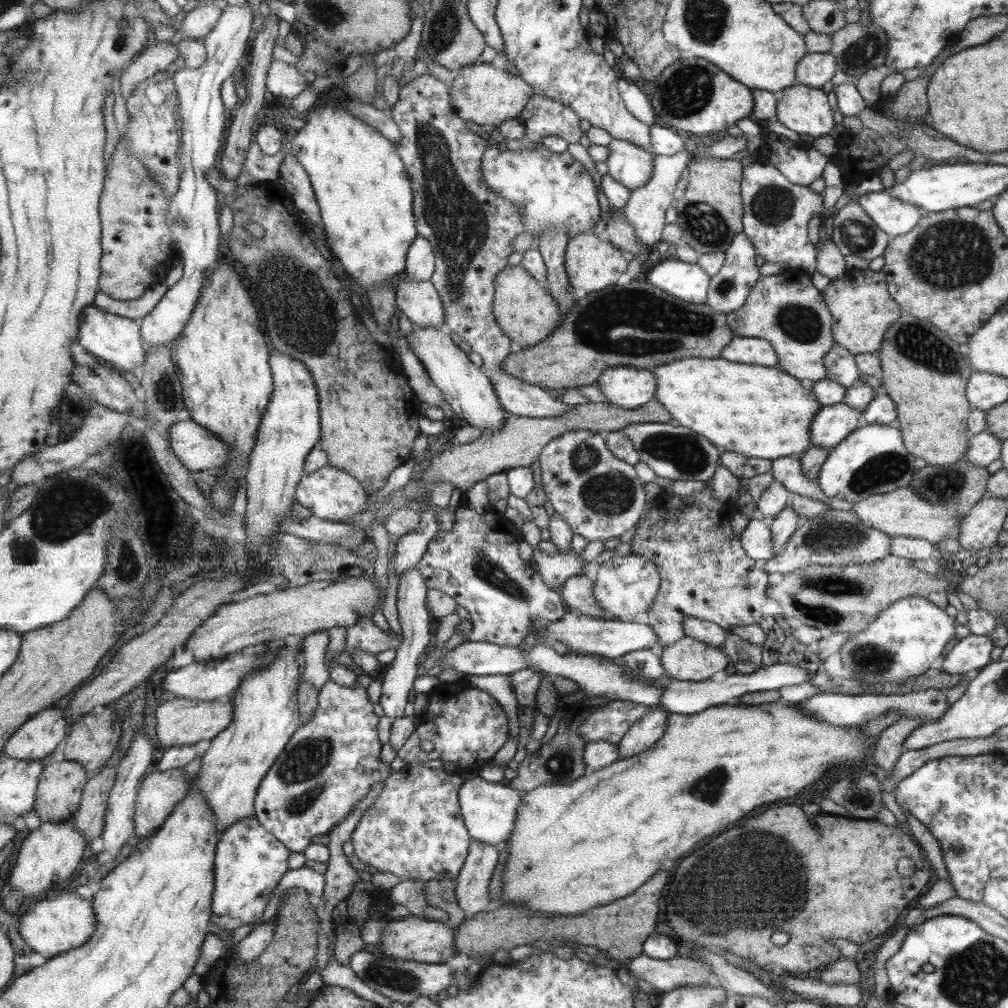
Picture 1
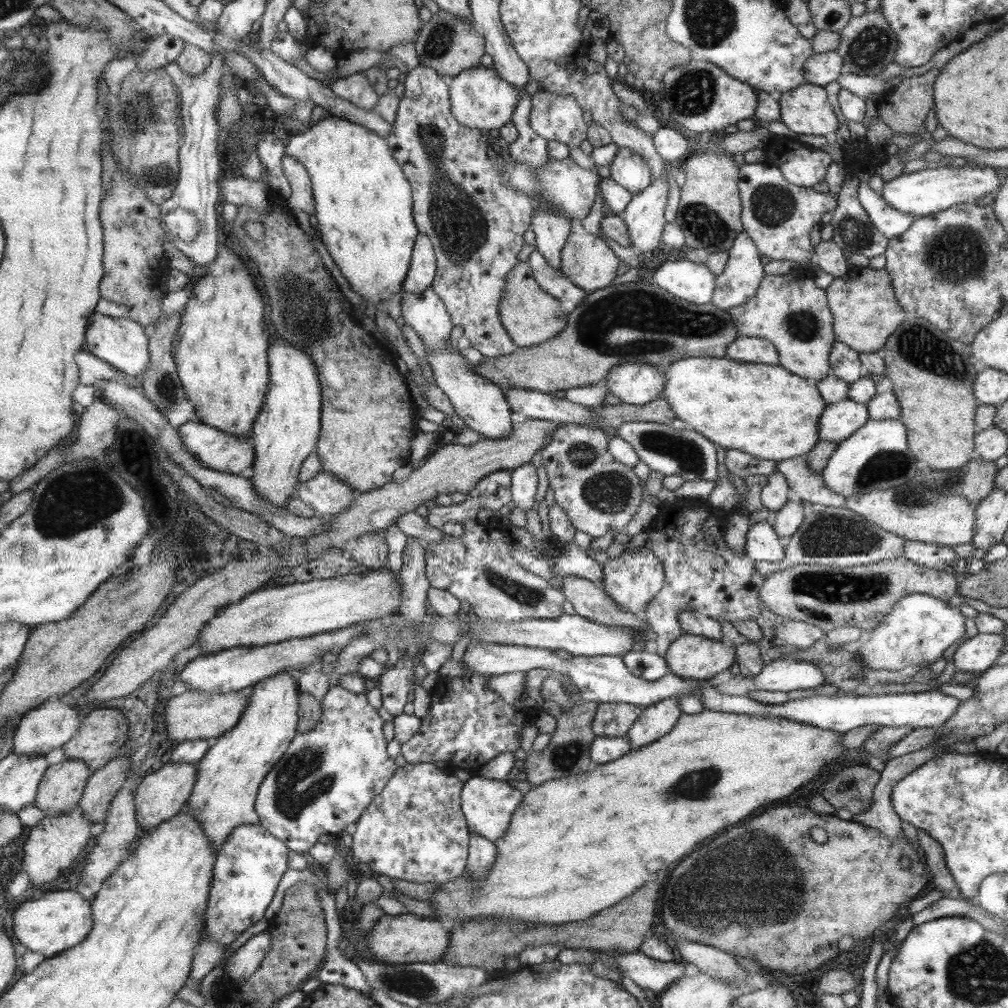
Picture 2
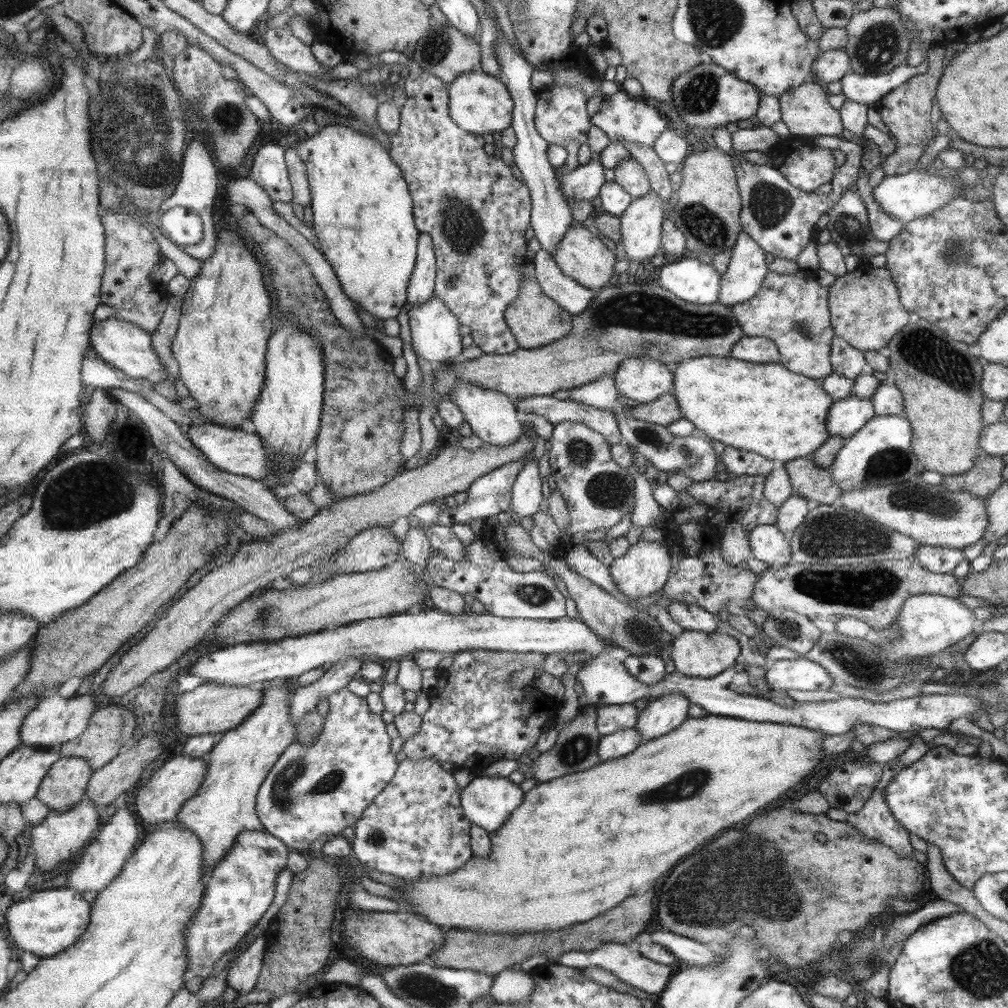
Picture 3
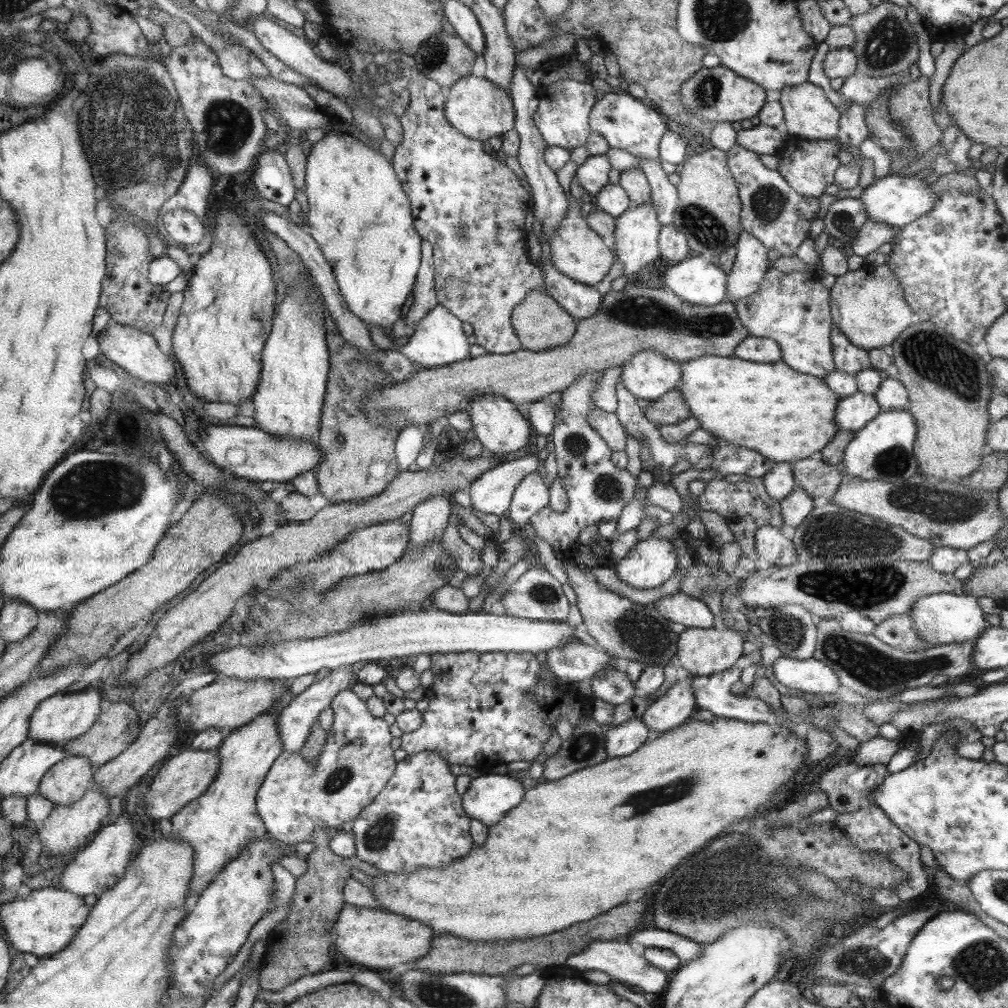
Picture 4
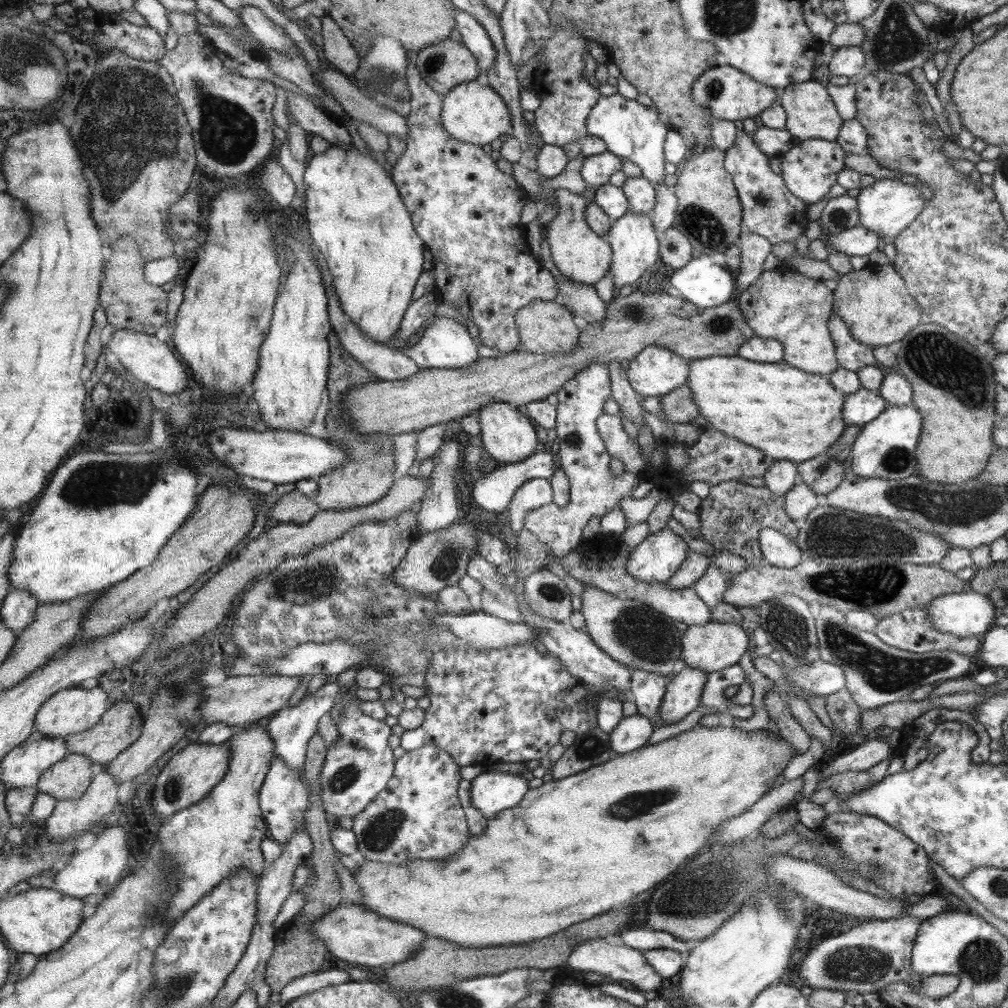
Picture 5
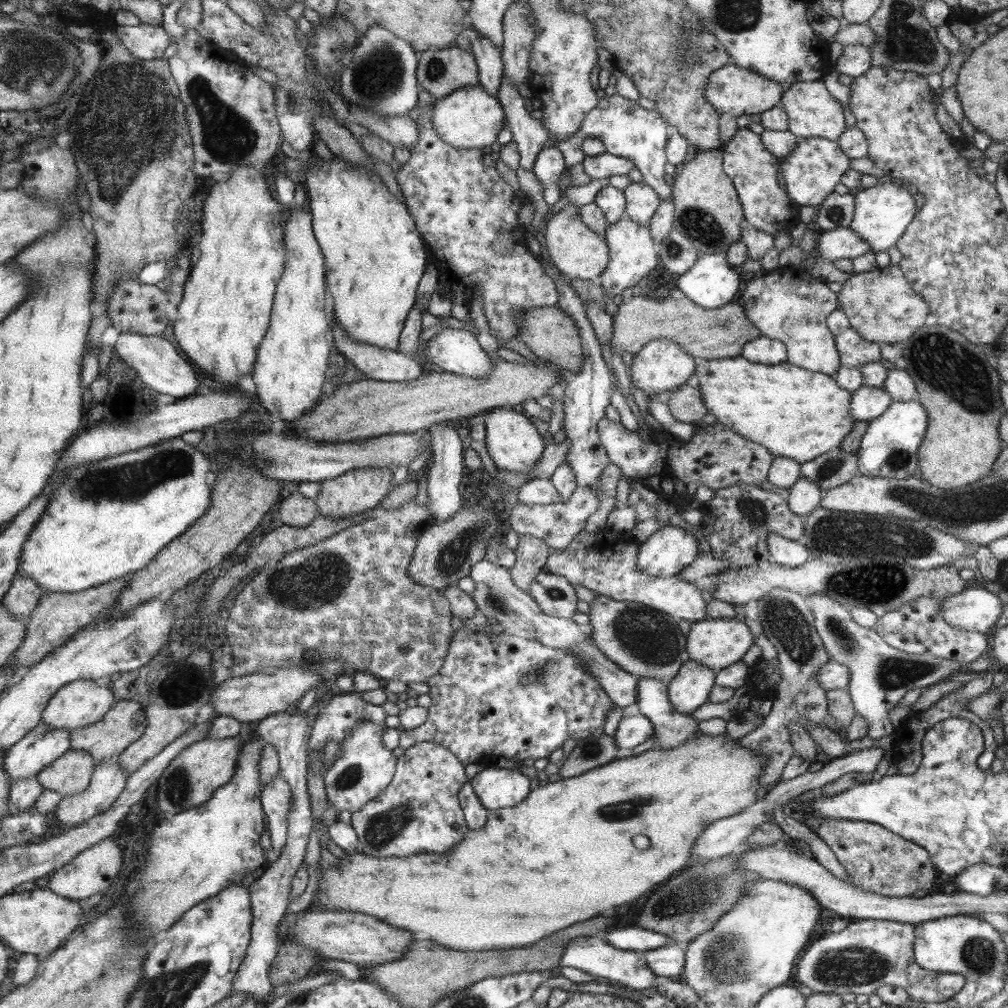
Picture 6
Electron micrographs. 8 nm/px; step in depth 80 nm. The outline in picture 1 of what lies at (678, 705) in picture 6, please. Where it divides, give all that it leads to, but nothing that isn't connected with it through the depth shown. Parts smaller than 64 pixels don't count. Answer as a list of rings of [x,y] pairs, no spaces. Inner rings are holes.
[[[655,705],[635,722],[616,744],[618,759],[632,758],[652,748],[664,734],[666,710]]]

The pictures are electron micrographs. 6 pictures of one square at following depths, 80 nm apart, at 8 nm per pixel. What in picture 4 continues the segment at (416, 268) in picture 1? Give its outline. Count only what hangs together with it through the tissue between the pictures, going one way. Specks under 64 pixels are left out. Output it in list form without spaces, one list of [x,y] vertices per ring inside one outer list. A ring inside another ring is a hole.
[[[420,239],[420,264],[417,272],[416,285],[412,286],[412,302],[403,323],[415,326],[423,315],[435,306],[434,262],[432,246],[427,240]]]

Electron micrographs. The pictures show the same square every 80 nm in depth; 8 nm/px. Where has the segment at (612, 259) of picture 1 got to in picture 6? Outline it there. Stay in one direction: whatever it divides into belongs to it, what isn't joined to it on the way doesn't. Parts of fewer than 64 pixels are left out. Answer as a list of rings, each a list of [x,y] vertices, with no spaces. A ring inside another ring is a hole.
[[[565,204],[543,224],[542,233],[552,265],[567,279],[597,280],[597,276],[601,276],[611,260],[607,243],[599,240],[583,224],[579,207],[575,204]]]

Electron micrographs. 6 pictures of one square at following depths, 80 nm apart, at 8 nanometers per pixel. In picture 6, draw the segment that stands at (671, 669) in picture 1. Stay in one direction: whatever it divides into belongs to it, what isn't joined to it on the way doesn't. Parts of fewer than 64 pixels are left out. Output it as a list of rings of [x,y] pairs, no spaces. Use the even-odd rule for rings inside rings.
[[[739,617],[705,618],[690,624],[684,646],[684,657],[693,662],[700,662],[703,666],[707,666],[716,672],[741,661],[741,657],[747,652],[751,644],[753,644],[751,633],[749,633],[747,625]]]

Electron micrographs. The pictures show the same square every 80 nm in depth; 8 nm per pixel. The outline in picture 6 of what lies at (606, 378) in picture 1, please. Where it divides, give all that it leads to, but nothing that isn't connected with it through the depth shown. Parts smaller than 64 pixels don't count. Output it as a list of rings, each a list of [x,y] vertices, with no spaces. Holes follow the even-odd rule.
[[[663,338],[648,341],[644,349],[641,349],[632,361],[633,364],[629,368],[631,371],[630,385],[643,391],[645,395],[667,393],[678,389],[691,382],[696,370],[694,358],[689,356],[680,344]]]

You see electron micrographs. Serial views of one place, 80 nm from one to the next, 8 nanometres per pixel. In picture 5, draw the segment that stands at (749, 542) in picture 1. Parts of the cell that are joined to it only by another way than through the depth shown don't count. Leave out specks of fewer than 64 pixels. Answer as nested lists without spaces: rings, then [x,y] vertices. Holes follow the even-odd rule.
[[[761,528],[757,535],[762,558],[769,565],[775,564],[786,568],[795,566],[802,559],[801,551],[794,541],[773,528]]]

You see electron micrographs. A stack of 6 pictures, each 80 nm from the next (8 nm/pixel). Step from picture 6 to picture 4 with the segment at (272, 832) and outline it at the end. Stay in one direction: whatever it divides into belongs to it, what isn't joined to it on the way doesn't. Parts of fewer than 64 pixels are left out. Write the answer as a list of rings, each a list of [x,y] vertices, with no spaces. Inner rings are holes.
[[[347,688],[338,692],[328,706],[332,710],[333,720],[312,763],[306,761],[300,753],[282,752],[272,762],[264,784],[260,785],[256,794],[256,810],[265,823],[265,829],[269,831],[270,840],[283,847],[290,848],[297,843],[311,841],[317,827],[339,833],[343,822],[353,822],[360,817],[360,813],[376,799],[377,793],[384,788],[396,770],[393,752],[389,750],[391,736],[387,724],[384,719],[377,718],[368,710],[364,699]]]

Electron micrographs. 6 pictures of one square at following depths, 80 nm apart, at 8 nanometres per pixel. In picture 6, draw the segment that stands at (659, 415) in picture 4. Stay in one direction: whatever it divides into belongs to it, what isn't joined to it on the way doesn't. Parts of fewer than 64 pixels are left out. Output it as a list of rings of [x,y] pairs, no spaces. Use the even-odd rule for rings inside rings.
[[[693,382],[675,389],[675,392],[669,395],[666,406],[677,422],[692,424],[704,422],[708,416],[700,388]]]

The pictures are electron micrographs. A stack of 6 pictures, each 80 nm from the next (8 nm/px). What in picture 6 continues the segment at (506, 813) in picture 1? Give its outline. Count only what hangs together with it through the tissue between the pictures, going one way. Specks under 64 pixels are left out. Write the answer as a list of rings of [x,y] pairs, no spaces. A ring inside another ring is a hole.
[[[482,767],[469,784],[487,811],[519,805],[529,794],[529,780],[517,772]]]

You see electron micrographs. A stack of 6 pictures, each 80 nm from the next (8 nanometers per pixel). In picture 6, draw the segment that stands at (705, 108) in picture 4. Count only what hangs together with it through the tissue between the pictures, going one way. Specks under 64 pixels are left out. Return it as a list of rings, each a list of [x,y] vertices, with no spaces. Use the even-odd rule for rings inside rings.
[[[729,62],[710,74],[703,93],[707,102],[719,111],[719,115],[727,113],[733,117],[745,116],[749,118],[751,114],[769,112],[773,106],[779,104],[783,92],[783,87],[779,82],[773,82],[772,79],[765,78],[764,75],[755,74],[751,70]]]

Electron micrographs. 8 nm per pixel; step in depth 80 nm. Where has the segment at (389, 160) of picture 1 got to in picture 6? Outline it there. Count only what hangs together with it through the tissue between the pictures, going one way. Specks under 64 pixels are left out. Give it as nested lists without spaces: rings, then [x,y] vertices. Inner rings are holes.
[[[337,155],[326,161],[316,159],[313,165],[306,167],[301,183],[312,215],[312,230],[325,257],[325,284],[329,289],[333,320],[339,322],[349,340],[397,351],[400,332],[415,300],[417,280],[423,274],[426,261],[421,238],[407,207],[389,193],[374,171],[353,166]]]

